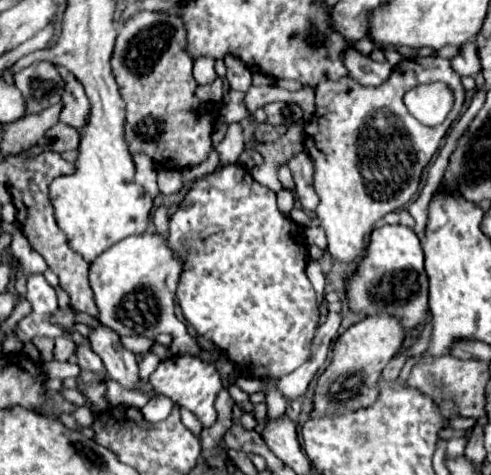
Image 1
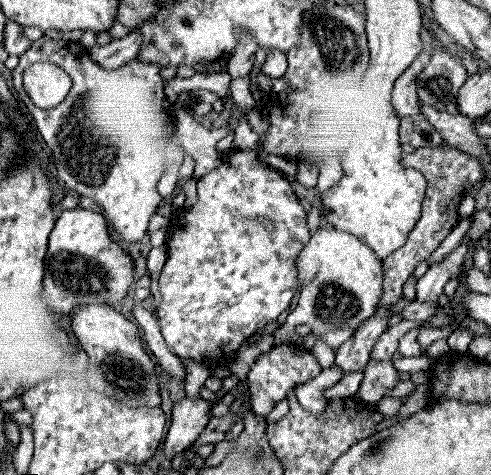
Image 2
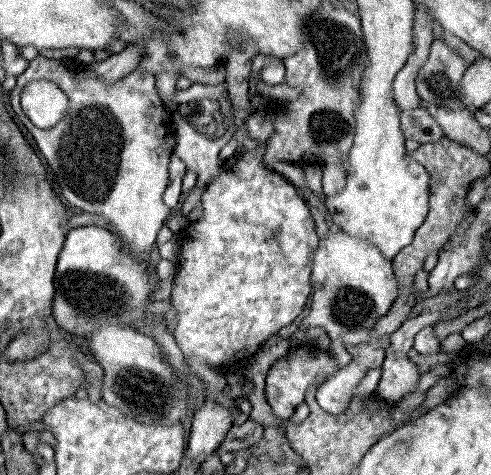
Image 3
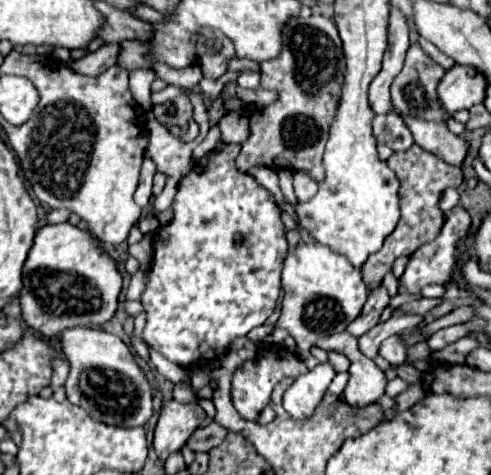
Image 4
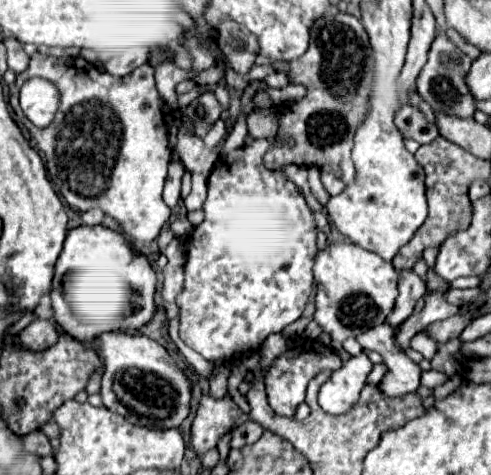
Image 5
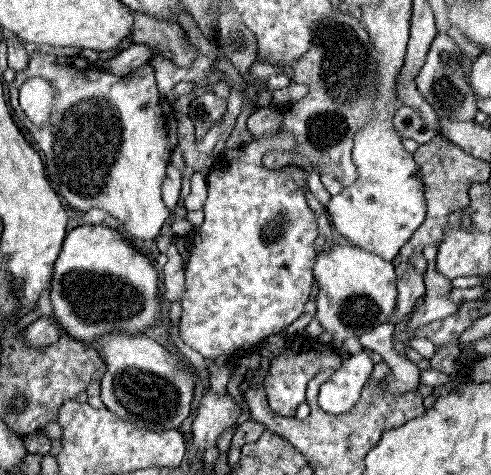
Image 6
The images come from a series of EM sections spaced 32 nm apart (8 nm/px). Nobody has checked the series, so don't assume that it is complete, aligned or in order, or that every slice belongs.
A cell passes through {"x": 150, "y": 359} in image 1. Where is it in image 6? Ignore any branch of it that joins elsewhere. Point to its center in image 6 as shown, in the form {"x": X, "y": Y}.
{"x": 358, "y": 290}

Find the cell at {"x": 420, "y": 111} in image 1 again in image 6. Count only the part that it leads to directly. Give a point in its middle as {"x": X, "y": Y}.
{"x": 36, "y": 97}

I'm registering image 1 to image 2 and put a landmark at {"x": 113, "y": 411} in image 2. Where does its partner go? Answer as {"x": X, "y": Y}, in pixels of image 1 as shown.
{"x": 353, "y": 426}

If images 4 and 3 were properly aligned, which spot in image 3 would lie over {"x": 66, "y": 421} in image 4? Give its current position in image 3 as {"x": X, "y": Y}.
{"x": 102, "y": 423}

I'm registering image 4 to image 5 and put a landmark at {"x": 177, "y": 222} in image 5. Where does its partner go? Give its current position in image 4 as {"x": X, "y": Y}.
{"x": 147, "y": 222}

